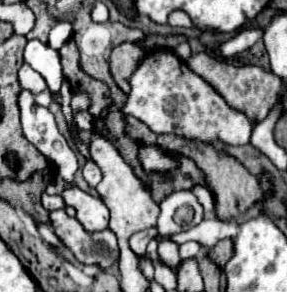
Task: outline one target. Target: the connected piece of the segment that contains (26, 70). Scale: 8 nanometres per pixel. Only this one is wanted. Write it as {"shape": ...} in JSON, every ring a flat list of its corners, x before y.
{"shape":[[23,64,23,66,19,68,19,84,21,84,23,88,29,88,33,94,37,94,37,92,41,92,41,90,47,88,43,76,41,76,39,72,35,72,29,64]]}

